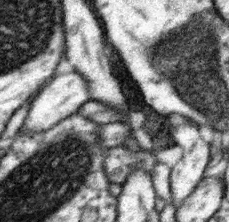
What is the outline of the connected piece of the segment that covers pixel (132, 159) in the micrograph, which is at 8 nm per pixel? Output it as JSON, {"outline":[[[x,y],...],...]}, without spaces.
{"outline":[[[116,146],[109,149],[105,158],[105,167],[109,179],[123,186],[135,168],[144,168],[153,172],[155,158],[151,151],[140,149],[133,151],[128,147]]]}

